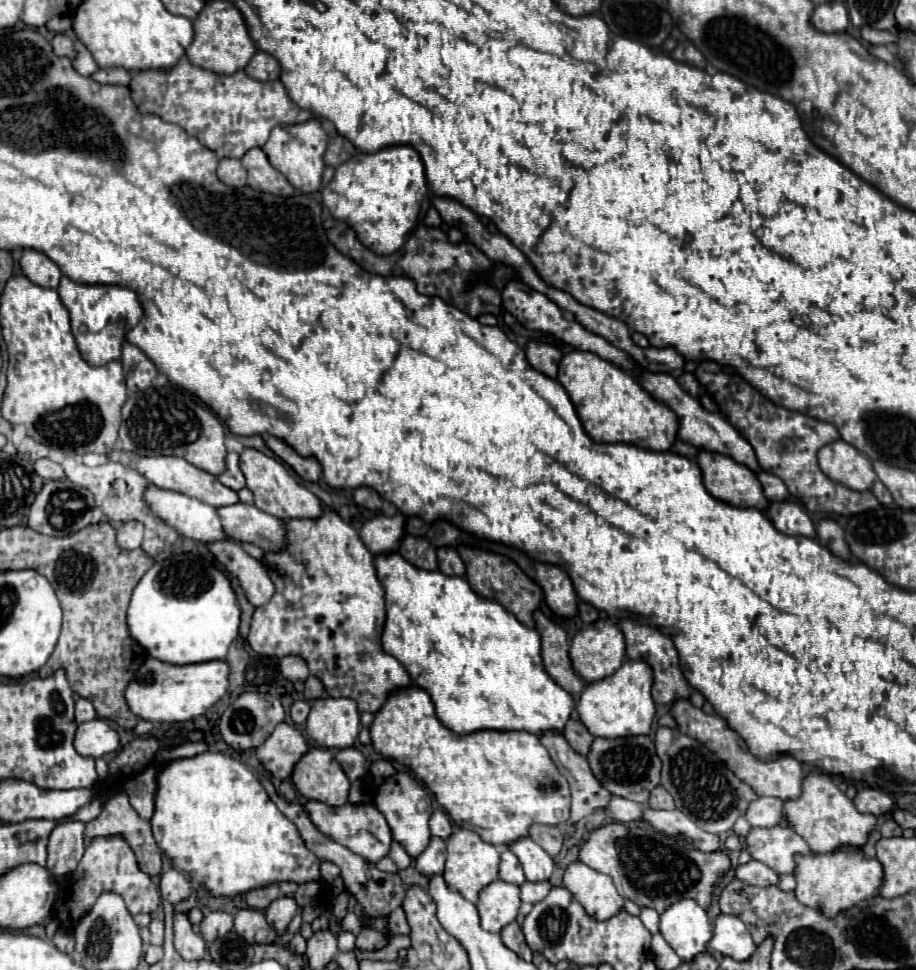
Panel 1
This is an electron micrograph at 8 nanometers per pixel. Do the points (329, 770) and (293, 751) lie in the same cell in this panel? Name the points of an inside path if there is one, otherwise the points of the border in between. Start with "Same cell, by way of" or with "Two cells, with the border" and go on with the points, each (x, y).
Two cells, with the border (290, 781), (295, 765), (299, 763), (303, 755), (309, 752), (312, 744)

